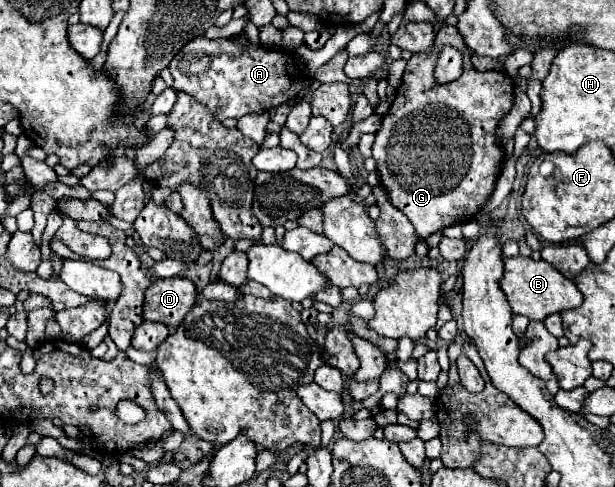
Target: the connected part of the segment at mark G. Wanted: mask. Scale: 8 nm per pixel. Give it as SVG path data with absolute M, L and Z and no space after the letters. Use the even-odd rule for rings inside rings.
M440 25L432 51L414 53L406 63L402 85L376 133L372 157L378 161L390 203L410 219L420 239L450 225L472 221L492 197L506 159L496 131L512 101L512 77L500 71L476 71L454 25ZM444 45L452 45L464 55L464 71L456 81L436 85L434 67Z

